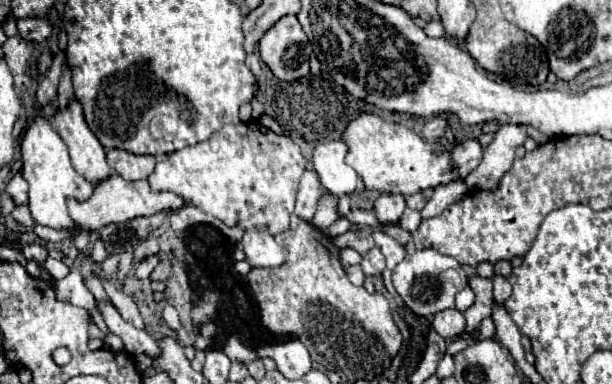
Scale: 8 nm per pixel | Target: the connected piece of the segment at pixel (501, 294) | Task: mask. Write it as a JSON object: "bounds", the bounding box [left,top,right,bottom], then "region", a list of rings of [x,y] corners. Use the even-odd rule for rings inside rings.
{"bounds":[493,277,511,305],"region":[[[493,277],[493,283],[495,283],[495,289],[493,289],[495,303],[503,305],[511,295],[511,285],[509,285],[509,281],[505,277]]]}

